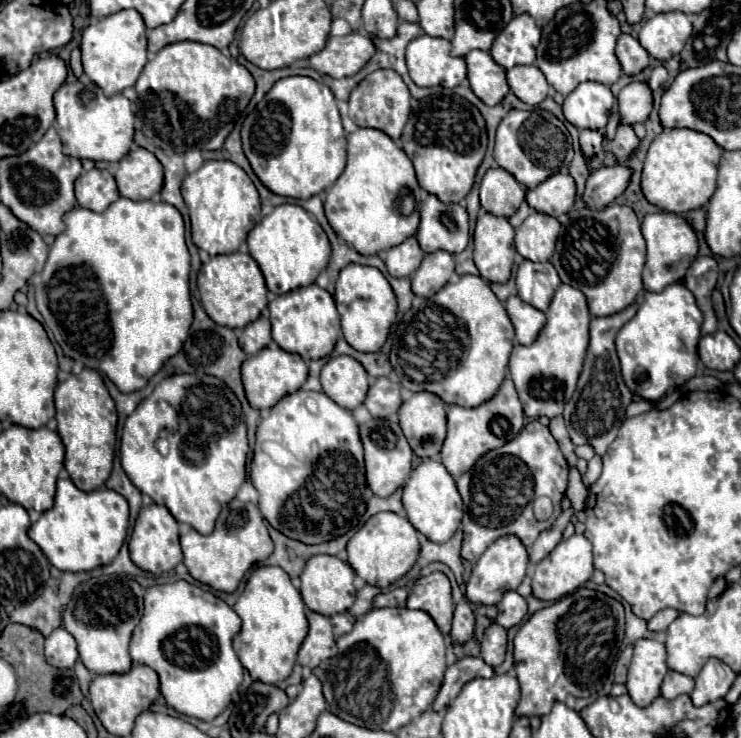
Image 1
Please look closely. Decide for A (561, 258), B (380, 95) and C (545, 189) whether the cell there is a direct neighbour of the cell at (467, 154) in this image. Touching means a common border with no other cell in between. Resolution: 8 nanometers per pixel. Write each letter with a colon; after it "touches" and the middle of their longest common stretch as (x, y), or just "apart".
A: apart
B: touches (405, 123)
C: apart

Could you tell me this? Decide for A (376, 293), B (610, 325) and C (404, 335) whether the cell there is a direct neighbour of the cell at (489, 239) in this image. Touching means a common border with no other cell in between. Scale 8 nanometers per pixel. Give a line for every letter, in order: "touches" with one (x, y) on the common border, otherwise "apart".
A: apart
B: apart
C: touches (484, 278)

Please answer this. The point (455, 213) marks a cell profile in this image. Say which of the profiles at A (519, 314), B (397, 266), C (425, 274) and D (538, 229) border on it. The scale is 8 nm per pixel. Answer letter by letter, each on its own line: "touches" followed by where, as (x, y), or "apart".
A: apart
B: touches (419, 245)
C: touches (440, 249)
D: apart

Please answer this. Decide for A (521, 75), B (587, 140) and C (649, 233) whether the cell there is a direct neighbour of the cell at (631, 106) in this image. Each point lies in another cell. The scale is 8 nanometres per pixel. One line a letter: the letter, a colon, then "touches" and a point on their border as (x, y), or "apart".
A: apart
B: apart
C: apart

